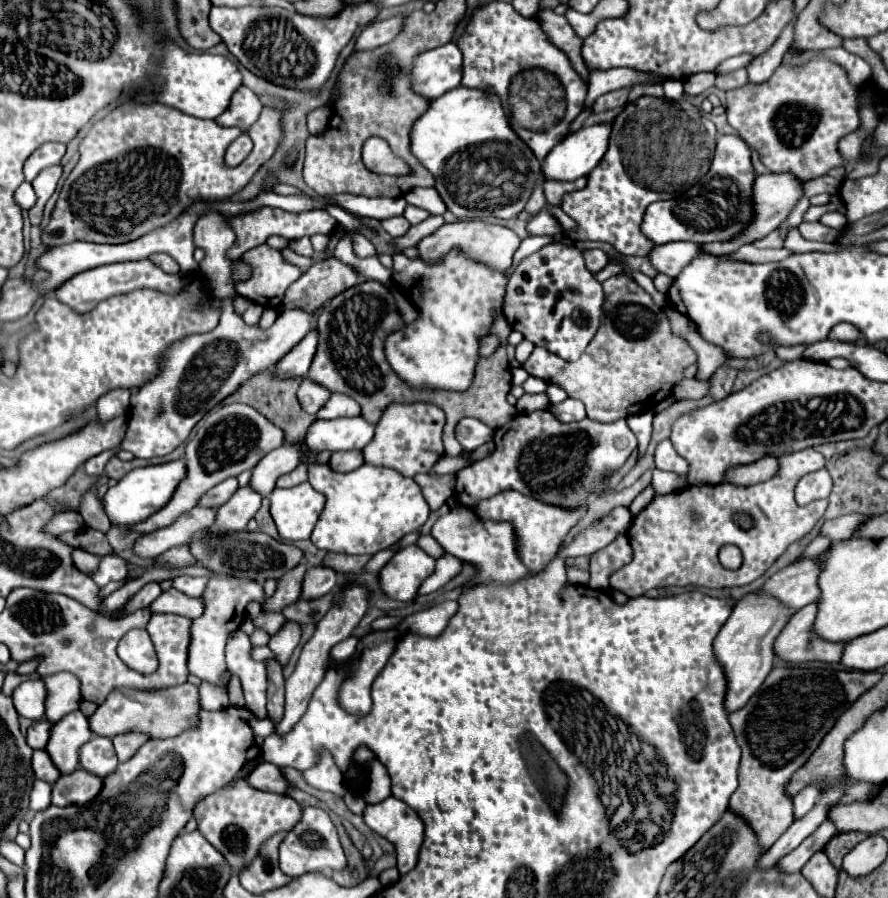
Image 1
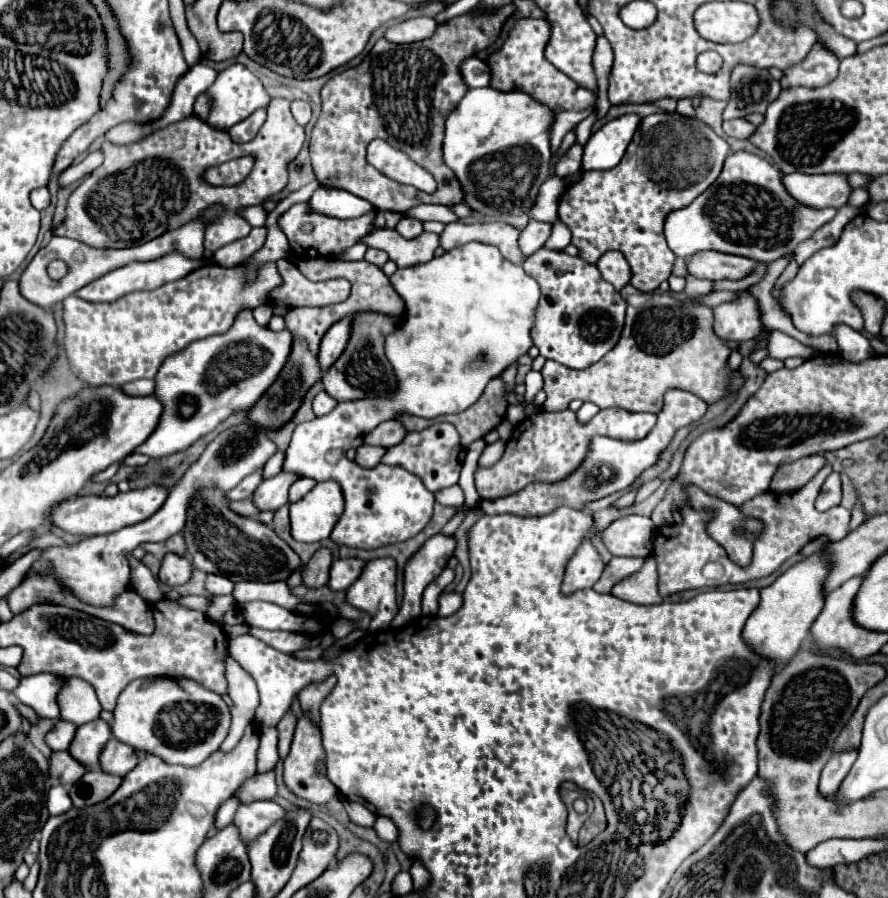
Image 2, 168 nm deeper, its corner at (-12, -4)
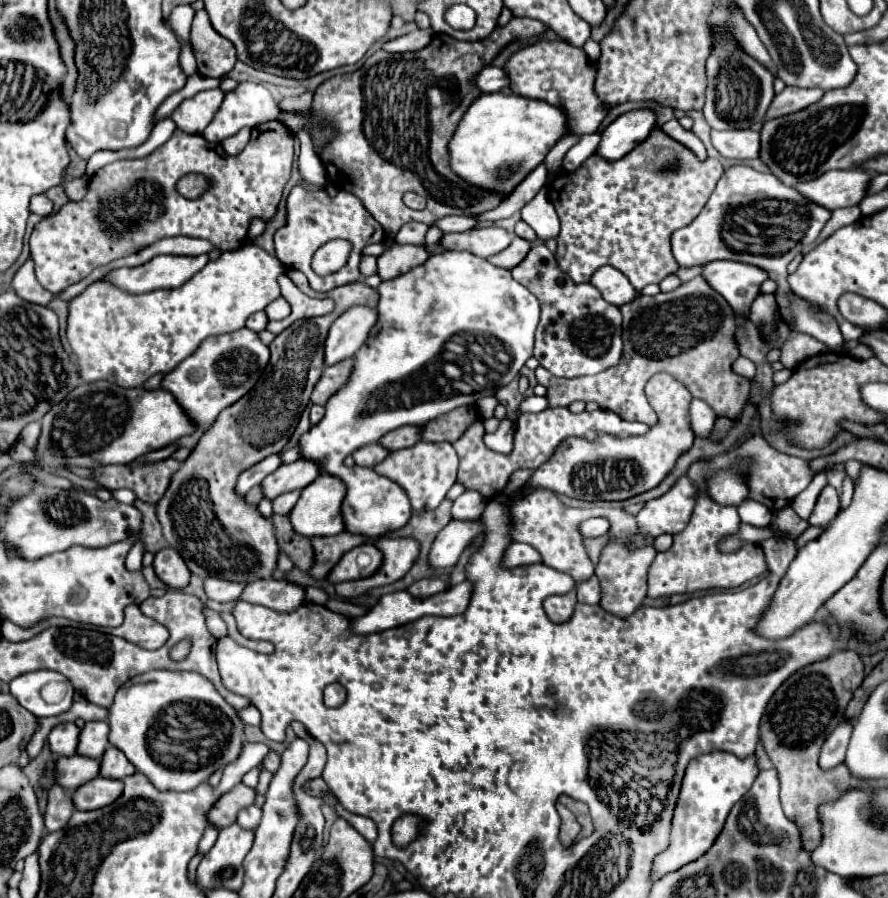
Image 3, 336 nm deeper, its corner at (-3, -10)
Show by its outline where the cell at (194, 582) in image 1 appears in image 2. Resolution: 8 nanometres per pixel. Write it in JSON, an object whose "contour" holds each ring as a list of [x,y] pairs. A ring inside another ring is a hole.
{"contour":[[[208,575],[206,577],[206,591],[210,595],[228,595],[232,591],[234,583],[226,577],[220,577],[220,575]]]}

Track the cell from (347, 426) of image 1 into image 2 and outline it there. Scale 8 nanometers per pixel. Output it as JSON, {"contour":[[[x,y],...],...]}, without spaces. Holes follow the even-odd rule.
{"contour":[[[384,421],[380,423],[374,431],[370,431],[368,435],[364,435],[364,445],[378,445],[378,447],[392,447],[398,445],[406,435],[406,429],[402,427],[400,421]]]}

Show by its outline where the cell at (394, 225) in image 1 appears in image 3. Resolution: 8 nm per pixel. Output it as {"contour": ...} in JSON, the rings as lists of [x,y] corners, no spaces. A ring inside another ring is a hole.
{"contour":[[[407,223],[399,229],[399,233],[395,235],[397,243],[409,243],[409,245],[425,245],[425,233],[427,233],[427,225],[423,223]]]}

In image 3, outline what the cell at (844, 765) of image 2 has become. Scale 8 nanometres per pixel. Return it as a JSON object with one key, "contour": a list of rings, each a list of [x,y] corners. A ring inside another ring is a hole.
{"contour":[[[843,719],[831,733],[829,737],[825,739],[823,747],[821,747],[821,757],[819,757],[819,765],[823,769],[831,769],[839,763],[845,761],[845,751],[847,751],[847,745],[849,745],[849,737],[851,737],[851,729],[853,729],[853,723]]]}

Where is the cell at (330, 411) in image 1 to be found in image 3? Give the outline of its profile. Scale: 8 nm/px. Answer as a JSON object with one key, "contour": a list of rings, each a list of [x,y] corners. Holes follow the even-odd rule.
{"contour":[[[443,251],[429,255],[429,259],[377,287],[379,299],[379,321],[371,329],[367,343],[353,355],[353,371],[339,391],[335,391],[325,409],[325,417],[301,437],[303,459],[319,461],[325,473],[337,475],[347,485],[347,497],[343,501],[345,529],[357,535],[381,537],[403,527],[411,517],[411,505],[405,491],[377,475],[367,467],[347,469],[343,459],[355,449],[369,443],[377,443],[385,433],[403,425],[425,425],[435,417],[449,413],[461,405],[473,405],[481,397],[495,395],[501,387],[509,385],[521,371],[523,365],[537,369],[539,361],[533,355],[533,337],[539,323],[539,301],[529,289],[513,281],[507,269],[491,265],[467,251]]]}

